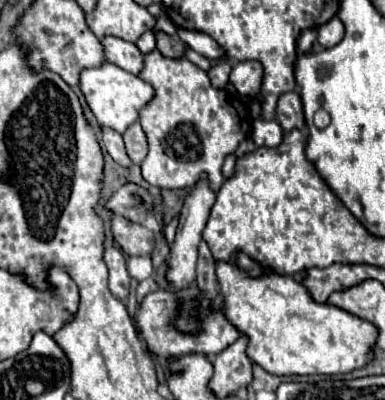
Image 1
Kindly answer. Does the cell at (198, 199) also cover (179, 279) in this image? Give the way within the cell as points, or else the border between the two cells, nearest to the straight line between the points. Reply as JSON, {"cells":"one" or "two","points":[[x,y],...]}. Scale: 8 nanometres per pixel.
{"cells":"one","points":[[179,261]]}

